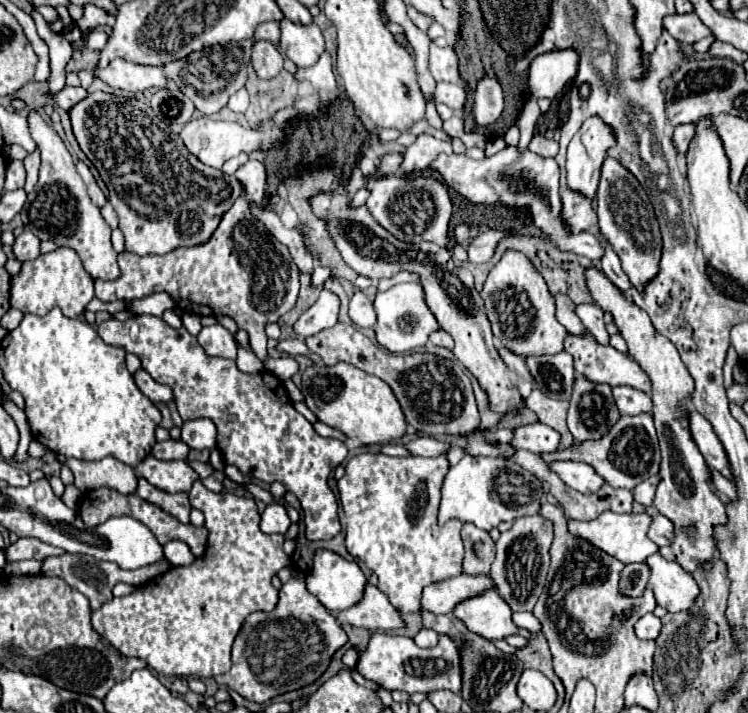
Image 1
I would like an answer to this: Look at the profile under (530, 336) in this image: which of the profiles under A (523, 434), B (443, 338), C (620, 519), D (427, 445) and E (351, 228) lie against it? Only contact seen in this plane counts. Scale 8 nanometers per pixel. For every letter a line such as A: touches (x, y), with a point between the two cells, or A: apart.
A: apart
B: apart
C: apart
D: apart
E: touches (488, 318)

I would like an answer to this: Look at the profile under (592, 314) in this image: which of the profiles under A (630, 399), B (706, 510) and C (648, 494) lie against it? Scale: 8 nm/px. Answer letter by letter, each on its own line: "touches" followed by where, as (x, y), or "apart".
A: apart
B: touches (599, 306)
C: apart

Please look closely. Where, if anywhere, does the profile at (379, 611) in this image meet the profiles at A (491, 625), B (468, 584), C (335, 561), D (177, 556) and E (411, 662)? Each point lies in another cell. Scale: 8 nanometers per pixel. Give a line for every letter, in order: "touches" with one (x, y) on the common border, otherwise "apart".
A: apart
B: apart
C: touches (356, 603)
D: apart
E: touches (385, 631)

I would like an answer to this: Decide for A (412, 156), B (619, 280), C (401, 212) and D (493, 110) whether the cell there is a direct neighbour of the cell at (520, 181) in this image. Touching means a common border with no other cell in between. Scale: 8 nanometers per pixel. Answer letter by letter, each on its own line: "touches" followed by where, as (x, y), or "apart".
A: touches (438, 154)
B: touches (603, 249)
C: touches (444, 183)
D: apart

